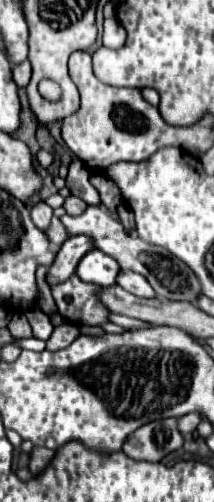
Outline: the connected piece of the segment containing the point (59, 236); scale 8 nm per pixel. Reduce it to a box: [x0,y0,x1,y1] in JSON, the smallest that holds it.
[47,217,69,247]

